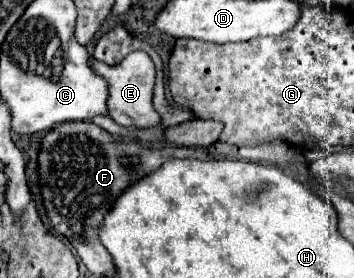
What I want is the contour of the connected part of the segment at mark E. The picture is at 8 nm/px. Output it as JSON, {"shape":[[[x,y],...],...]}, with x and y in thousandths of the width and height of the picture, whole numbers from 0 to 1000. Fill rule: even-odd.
{"shape":[[[407,183],[367,191],[339,234],[322,234],[322,241],[305,241],[305,234],[260,212],[260,241],[271,248],[277,270],[288,270],[305,291],[311,421],[333,450],[418,464],[418,457],[441,457],[441,450],[458,442],[452,414],[429,385],[429,320],[435,320],[435,263],[441,255],[435,255],[435,234],[424,219],[424,205]]]}

